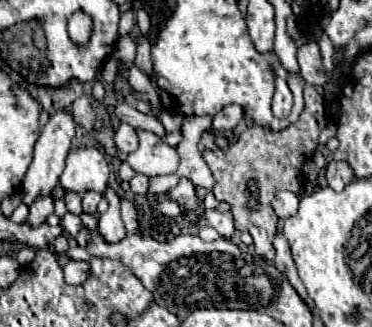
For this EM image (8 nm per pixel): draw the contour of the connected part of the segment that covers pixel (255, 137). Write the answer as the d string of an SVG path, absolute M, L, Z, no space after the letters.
M305 84L303 90L305 96L305 110L301 112L301 118L293 122L293 126L287 126L285 130L273 132L265 130L265 126L251 124L235 144L227 148L215 148L215 150L205 150L203 160L207 162L215 186L213 194L219 202L227 202L231 206L233 218L235 218L235 228L247 228L249 234L253 236L255 252L263 256L265 260L275 258L273 250L273 236L277 230L277 216L271 208L271 198L279 190L293 190L297 192L301 186L301 166L313 156L317 148L317 136L321 132L321 124L325 118L325 108L323 108L323 98L321 94Z

